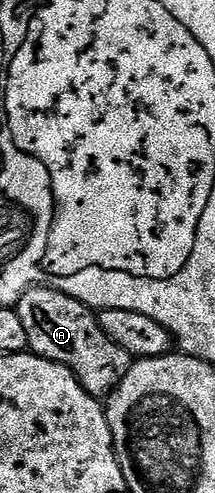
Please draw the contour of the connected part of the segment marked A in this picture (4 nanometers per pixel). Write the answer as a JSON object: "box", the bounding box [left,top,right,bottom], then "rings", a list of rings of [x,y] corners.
{"box":[16,286,131,400],"rings":[[[34,286],[16,304],[19,320],[27,328],[29,350],[52,362],[66,366],[79,380],[88,394],[101,400],[113,393],[113,389],[127,376],[131,359],[123,348],[110,340],[107,332],[99,328],[96,313],[79,300],[49,286]]]}

